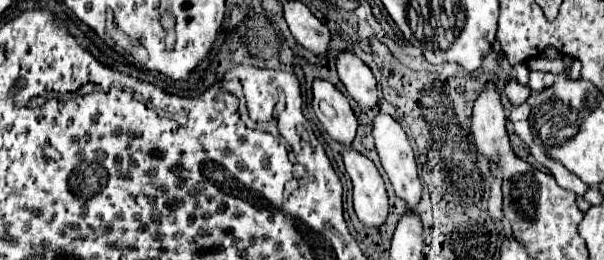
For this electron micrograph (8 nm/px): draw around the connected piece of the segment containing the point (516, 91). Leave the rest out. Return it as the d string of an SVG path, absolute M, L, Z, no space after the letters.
M509 80L505 86L505 94L511 100L511 104L521 104L529 98L529 88L521 86L517 80Z

